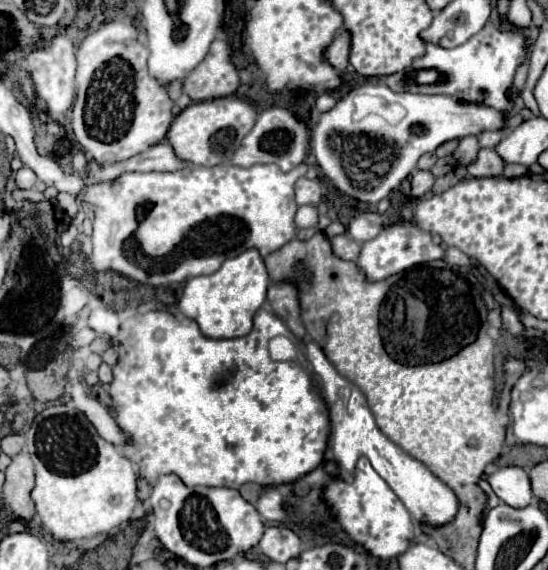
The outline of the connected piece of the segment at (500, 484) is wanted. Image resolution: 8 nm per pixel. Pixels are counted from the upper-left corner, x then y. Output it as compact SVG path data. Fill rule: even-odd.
M502 467L490 473L488 483L494 493L510 507L528 507L532 503L530 475L522 467Z

